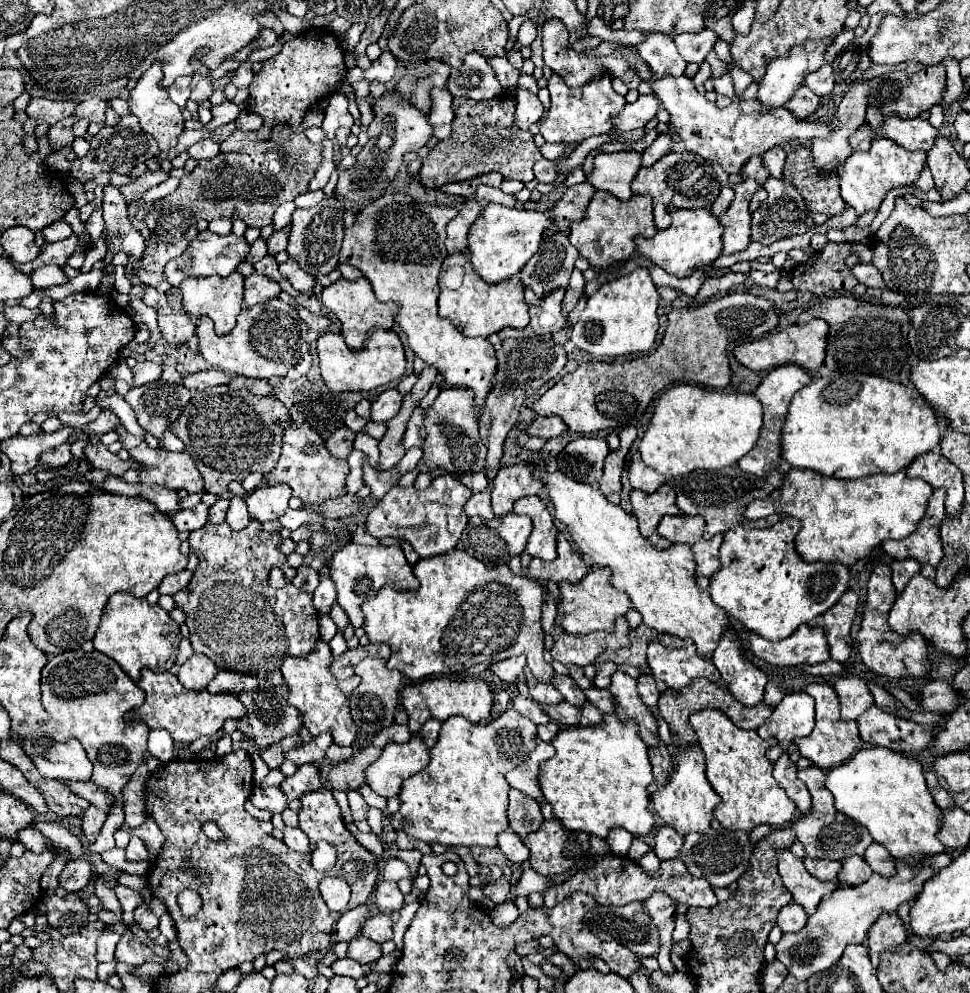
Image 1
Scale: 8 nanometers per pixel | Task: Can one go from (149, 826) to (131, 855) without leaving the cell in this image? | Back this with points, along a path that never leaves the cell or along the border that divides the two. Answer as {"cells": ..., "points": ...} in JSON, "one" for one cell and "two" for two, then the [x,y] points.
{"cells":"two","points":[[131,834],[134,834],[136,835],[136,837],[142,839],[142,841],[146,844],[150,857]]}

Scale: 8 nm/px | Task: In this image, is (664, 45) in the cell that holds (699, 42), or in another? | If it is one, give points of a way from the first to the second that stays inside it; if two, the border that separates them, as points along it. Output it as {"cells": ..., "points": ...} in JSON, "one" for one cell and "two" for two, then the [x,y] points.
{"cells":"two","points":[[674,38],[678,51],[680,52],[680,55],[684,58],[684,61],[687,61],[687,64]]}

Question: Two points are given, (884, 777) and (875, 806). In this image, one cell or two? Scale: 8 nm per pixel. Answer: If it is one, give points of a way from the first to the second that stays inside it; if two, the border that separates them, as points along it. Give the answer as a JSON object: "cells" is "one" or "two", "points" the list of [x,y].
{"cells":"one","points":[[869,790]]}

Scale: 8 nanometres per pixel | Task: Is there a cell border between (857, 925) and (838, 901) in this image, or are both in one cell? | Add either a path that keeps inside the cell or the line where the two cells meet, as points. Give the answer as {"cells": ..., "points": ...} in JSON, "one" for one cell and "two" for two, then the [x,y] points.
{"cells":"one","points":[[850,914]]}

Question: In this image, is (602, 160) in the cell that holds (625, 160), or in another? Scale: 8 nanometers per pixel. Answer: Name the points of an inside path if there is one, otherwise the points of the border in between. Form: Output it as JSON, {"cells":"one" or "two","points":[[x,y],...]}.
{"cells":"one","points":[[613,162]]}

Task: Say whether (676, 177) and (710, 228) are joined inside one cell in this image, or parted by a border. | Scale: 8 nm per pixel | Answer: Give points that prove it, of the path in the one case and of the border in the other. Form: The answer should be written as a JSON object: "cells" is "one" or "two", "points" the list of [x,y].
{"cells":"two","points":[[670,217],[670,214],[667,210],[667,208],[670,205],[674,205],[674,207],[684,209],[710,209]]}

